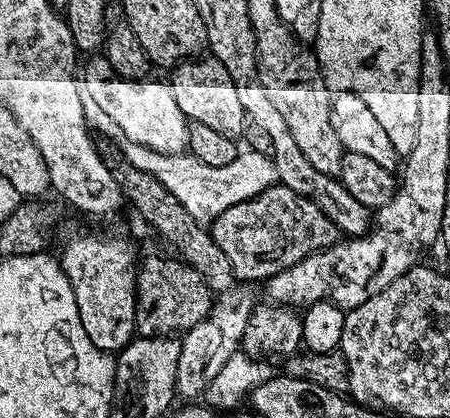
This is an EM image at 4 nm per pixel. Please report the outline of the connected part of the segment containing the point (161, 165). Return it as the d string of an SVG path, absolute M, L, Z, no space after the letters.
M90 100L84 103L83 114L86 116L88 129L94 133L98 132L122 144L121 152L126 159L124 161L140 171L149 172L167 191L176 196L178 203L199 223L212 225L225 211L231 210L235 204L243 203L252 199L265 190L279 182L277 166L274 159L268 155L247 148L240 151L232 163L224 167L210 167L189 152L182 154L159 153L148 146L127 141L125 132L97 104Z

